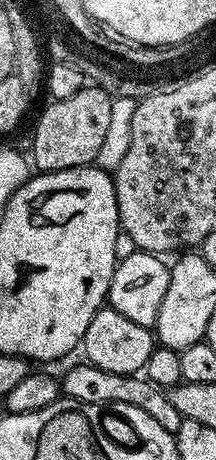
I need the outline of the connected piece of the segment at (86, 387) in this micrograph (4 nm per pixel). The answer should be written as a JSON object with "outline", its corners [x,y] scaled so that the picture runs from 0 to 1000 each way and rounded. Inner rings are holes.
{"outline":[[[394,783],[366,787],[366,796],[333,798],[306,815],[282,815],[278,822],[282,854],[319,872],[426,878],[458,887],[505,885],[537,874],[611,878],[611,887],[653,887],[657,893],[685,896],[685,904],[704,904],[704,913],[722,913],[722,922],[741,922],[741,930],[819,946],[847,909],[833,904],[833,896],[815,896],[815,887],[796,887],[787,859],[755,841],[727,839],[671,817],[481,809],[481,800],[444,800]]]}

